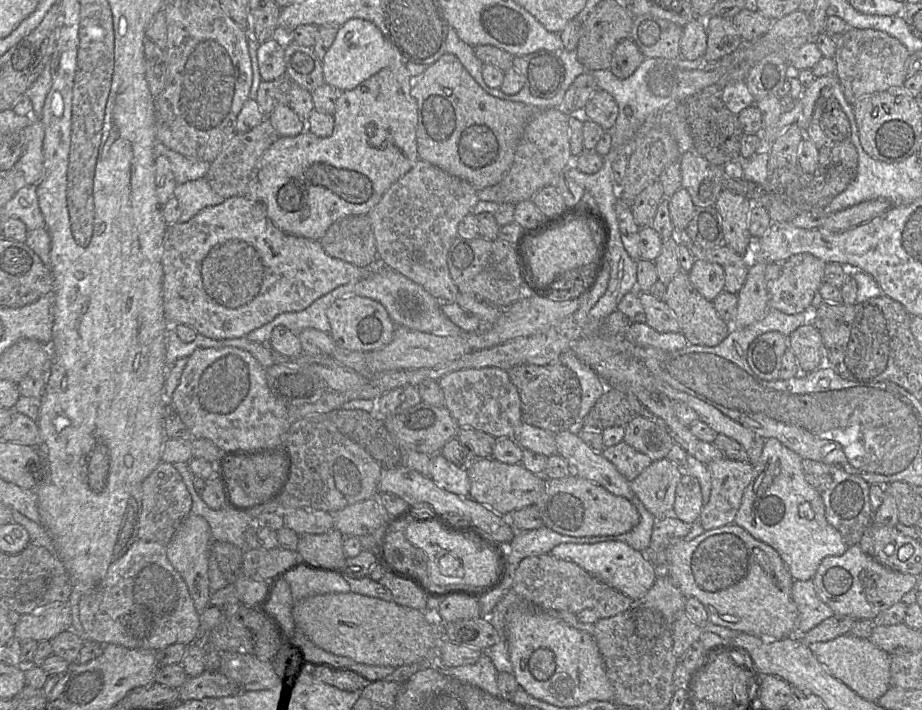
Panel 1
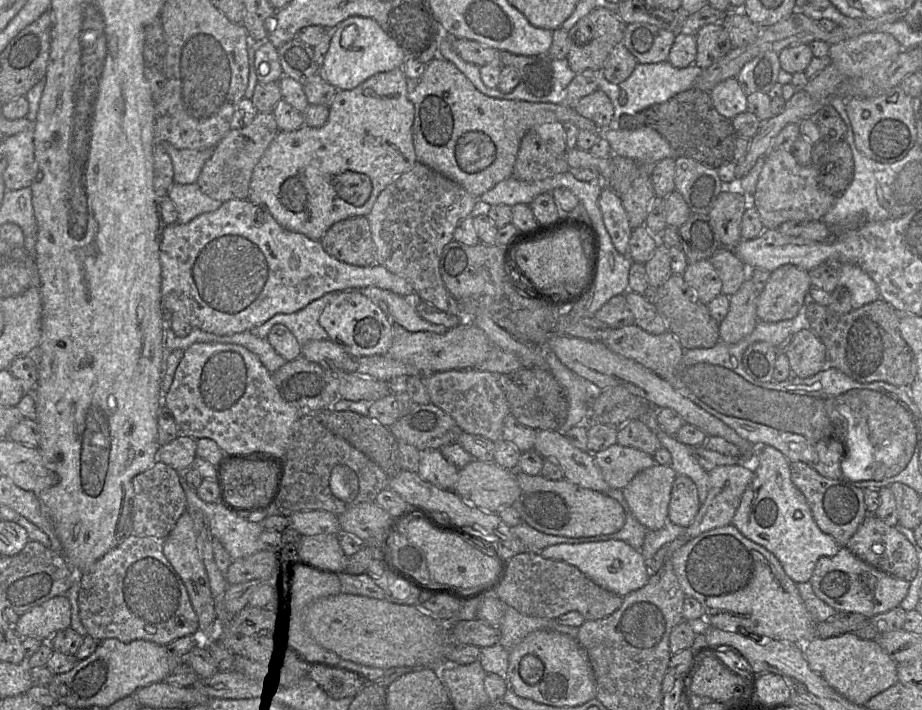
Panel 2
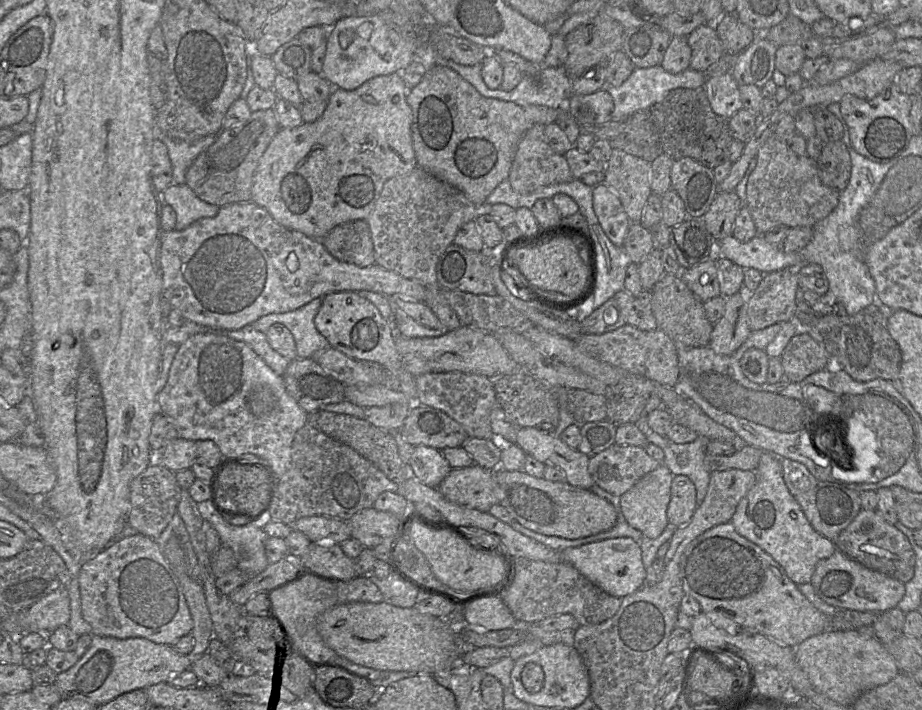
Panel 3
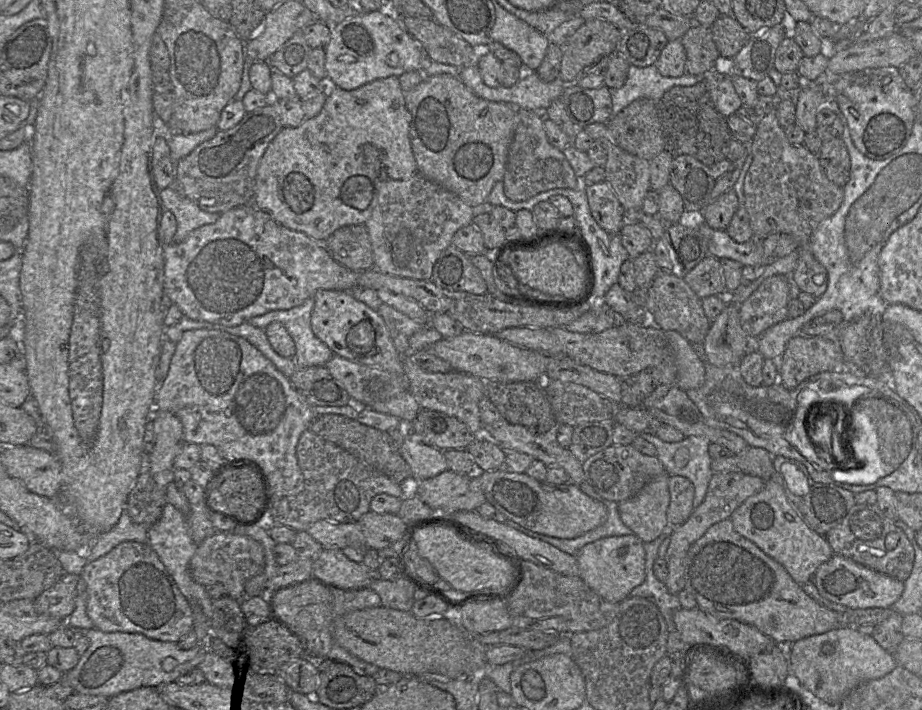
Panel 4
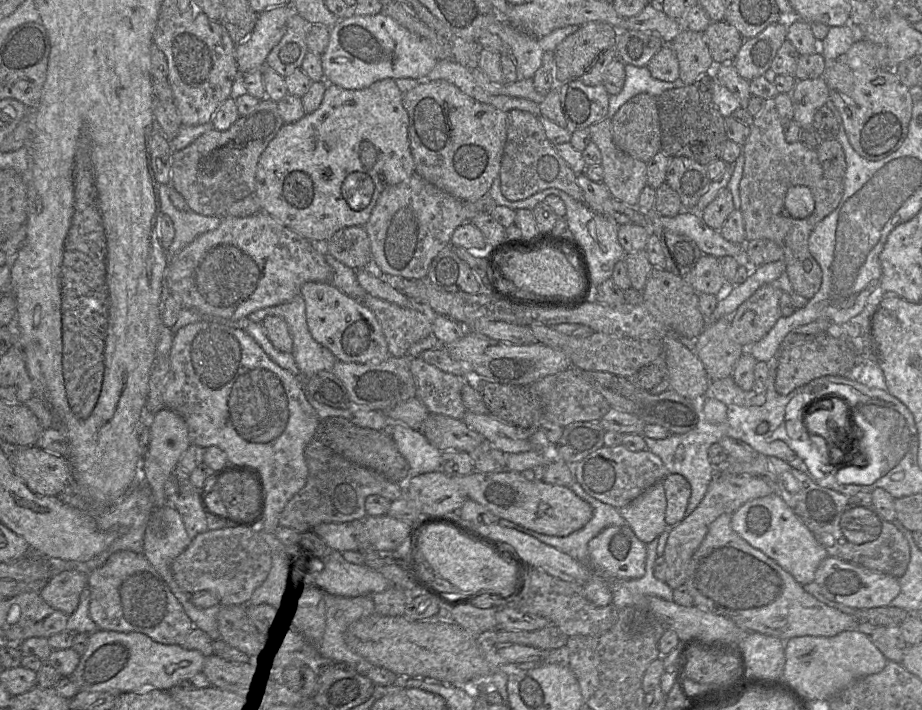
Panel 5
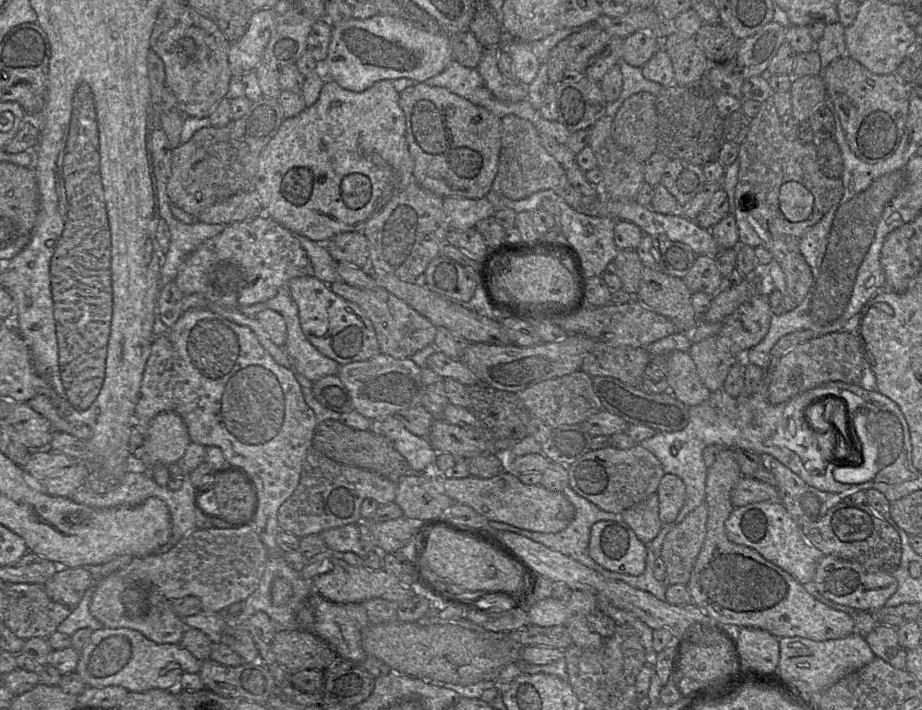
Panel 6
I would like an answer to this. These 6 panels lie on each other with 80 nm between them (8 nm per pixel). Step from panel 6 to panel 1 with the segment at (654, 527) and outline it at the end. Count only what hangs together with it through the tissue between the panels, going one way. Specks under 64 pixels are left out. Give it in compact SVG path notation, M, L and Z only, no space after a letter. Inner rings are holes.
M663 458L653 461L630 482L630 487L647 511L657 520L672 514L676 487L682 476L682 470Z

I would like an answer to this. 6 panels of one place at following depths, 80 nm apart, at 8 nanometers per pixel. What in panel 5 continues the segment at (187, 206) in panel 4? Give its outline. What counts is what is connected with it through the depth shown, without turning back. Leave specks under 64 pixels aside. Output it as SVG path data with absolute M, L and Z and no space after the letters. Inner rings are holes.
M158 186L162 214L170 217L175 231L174 239L167 250L169 257L177 254L199 235L215 230L221 224L221 217L202 216L190 210L178 210L170 200L170 186Z

